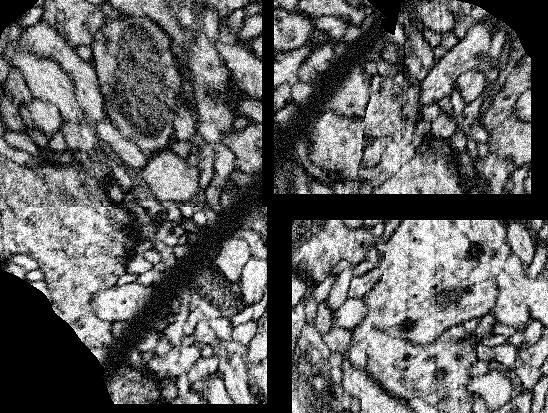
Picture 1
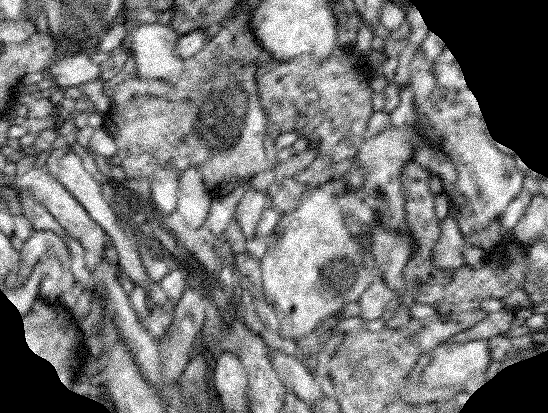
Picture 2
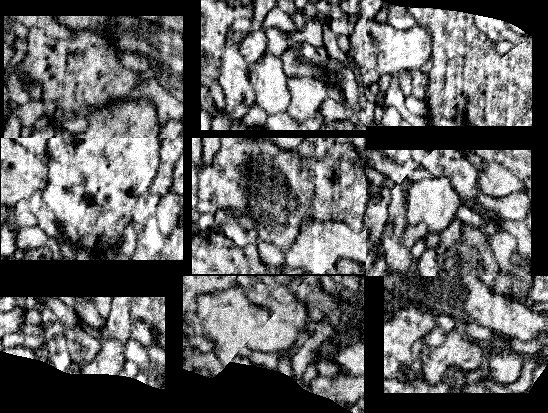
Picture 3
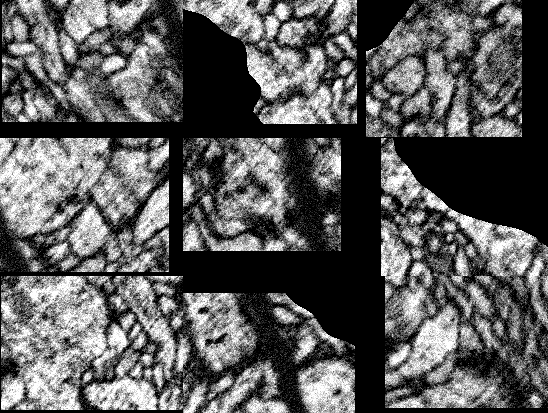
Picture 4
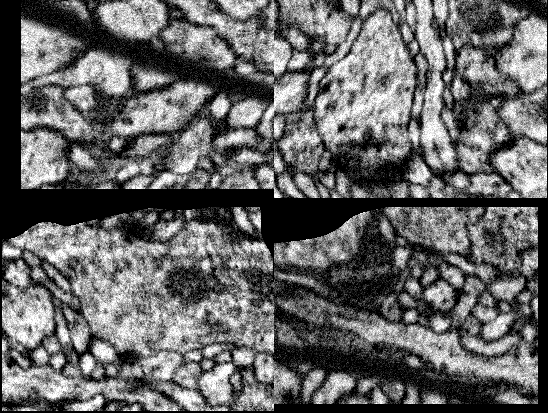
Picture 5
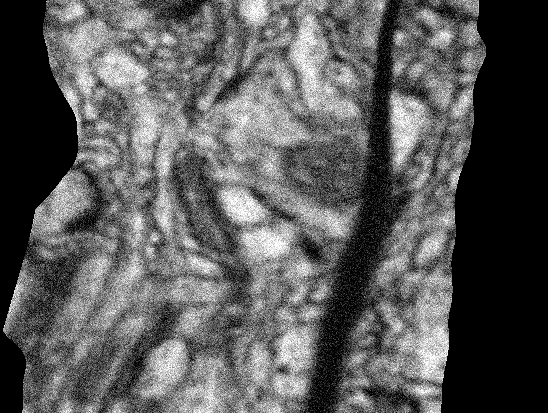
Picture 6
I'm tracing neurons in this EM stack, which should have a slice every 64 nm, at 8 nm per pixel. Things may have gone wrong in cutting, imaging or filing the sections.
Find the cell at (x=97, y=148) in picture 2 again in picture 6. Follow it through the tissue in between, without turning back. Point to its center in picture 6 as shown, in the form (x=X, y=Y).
(x=204, y=102)

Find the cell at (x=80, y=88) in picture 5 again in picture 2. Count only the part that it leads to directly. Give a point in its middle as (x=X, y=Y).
(x=187, y=46)

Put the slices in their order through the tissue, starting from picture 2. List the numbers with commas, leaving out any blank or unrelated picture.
2, 6, 1, 3, 4, 5

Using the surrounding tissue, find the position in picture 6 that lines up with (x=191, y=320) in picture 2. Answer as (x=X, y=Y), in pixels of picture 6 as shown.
(x=188, y=294)

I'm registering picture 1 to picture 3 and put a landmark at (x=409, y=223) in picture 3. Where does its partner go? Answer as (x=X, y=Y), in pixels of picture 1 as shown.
(x=203, y=166)

